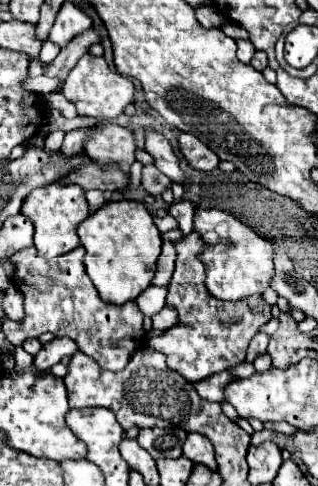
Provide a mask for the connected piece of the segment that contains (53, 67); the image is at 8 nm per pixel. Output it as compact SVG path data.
M89 29L87 33L81 33L65 49L61 49L59 55L51 63L43 63L43 75L53 77L53 79L59 79L61 85L63 85L65 83L65 77L69 75L69 71L85 55L87 47L93 45L93 43L97 43L97 41L99 41L99 35L93 29Z

